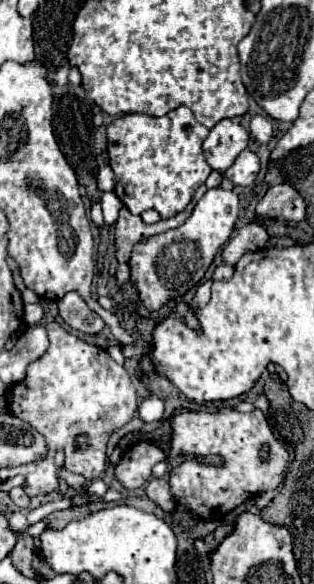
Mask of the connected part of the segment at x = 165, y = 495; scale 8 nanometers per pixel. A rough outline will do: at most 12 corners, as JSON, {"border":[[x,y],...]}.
{"border":[[151,478],[147,496],[165,512],[173,510],[169,480]]}

